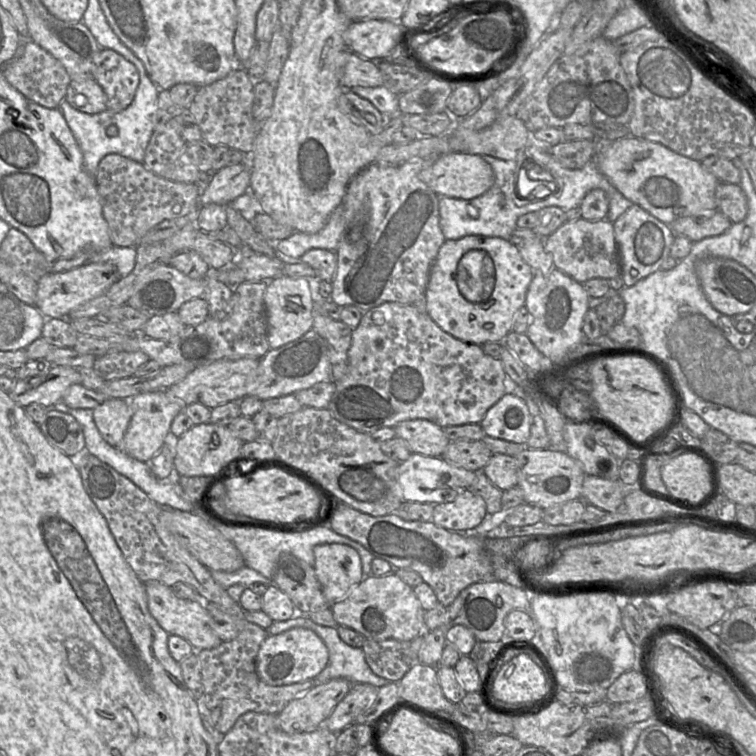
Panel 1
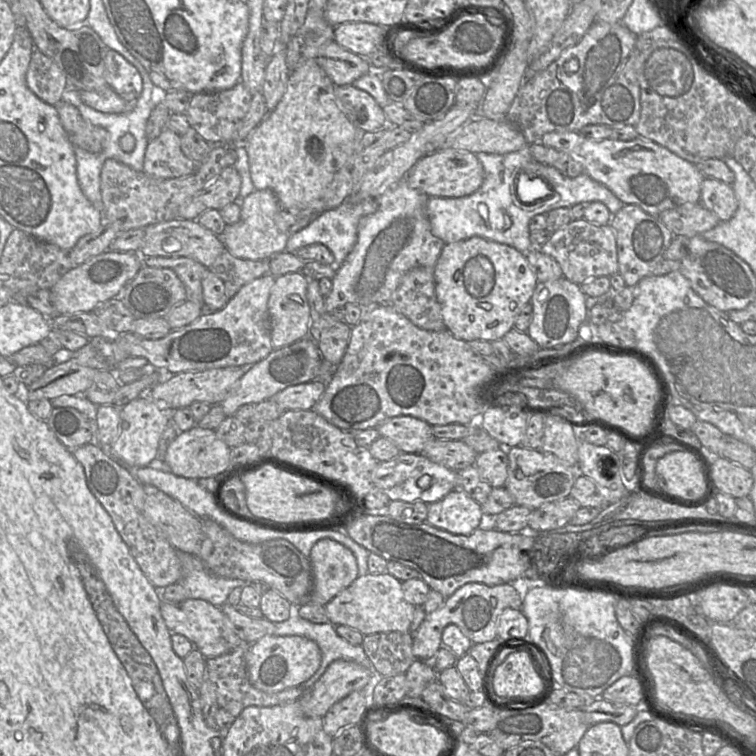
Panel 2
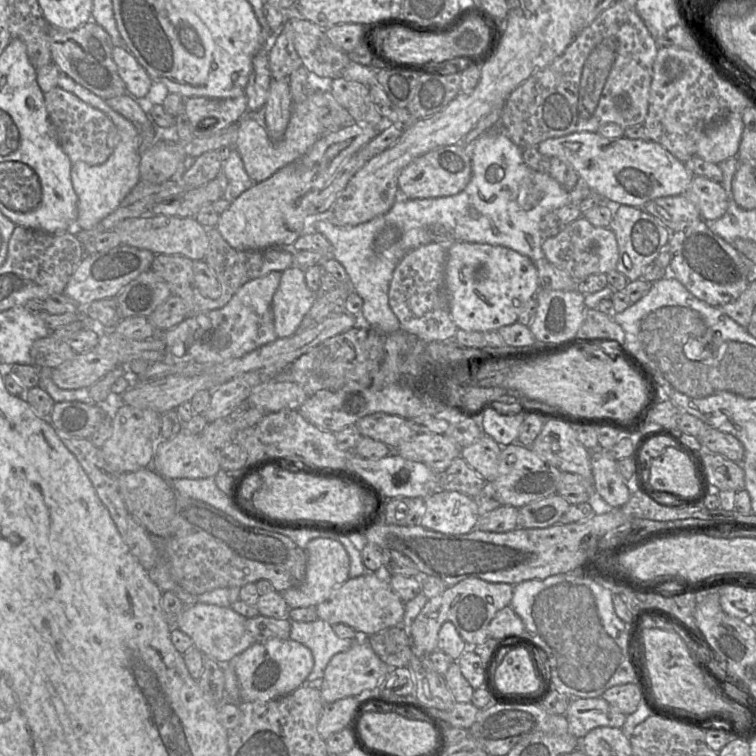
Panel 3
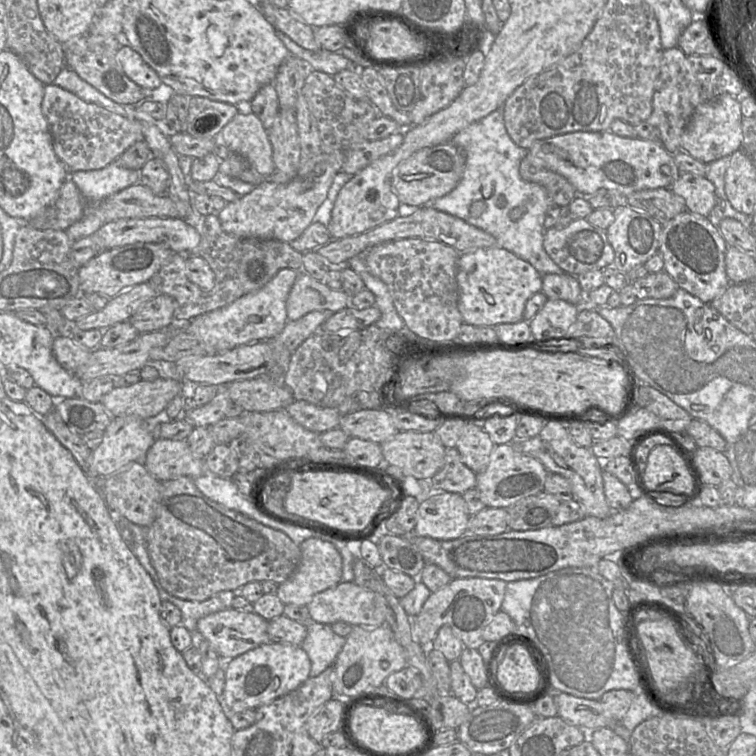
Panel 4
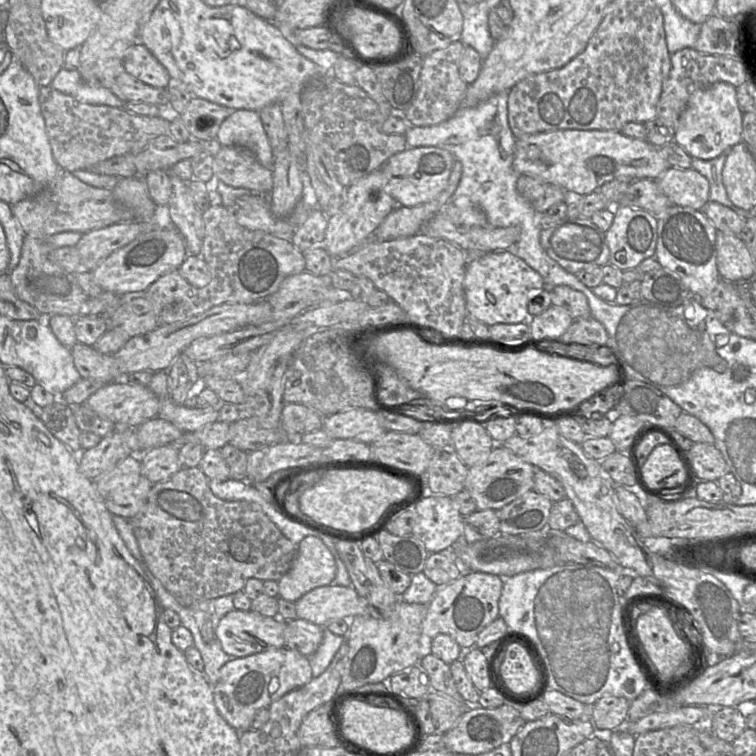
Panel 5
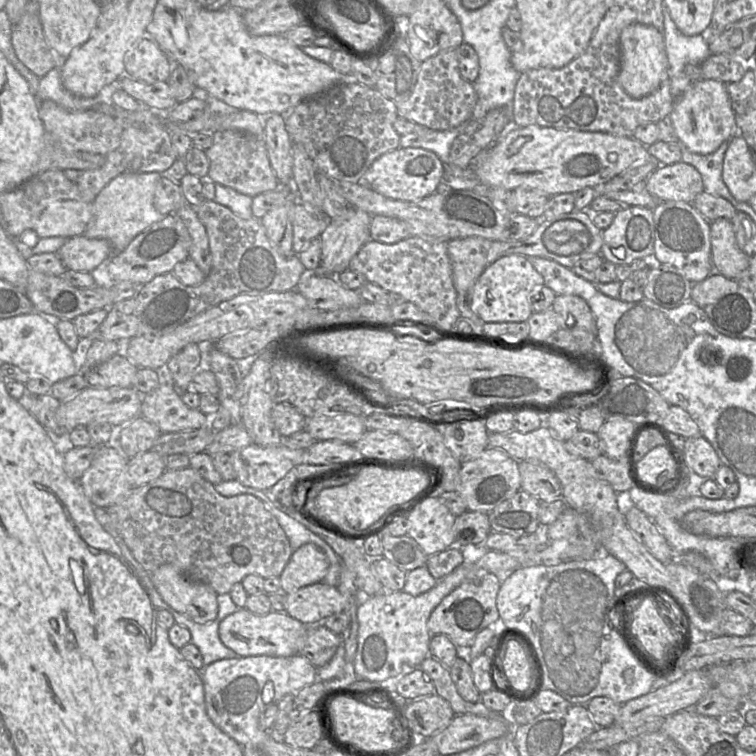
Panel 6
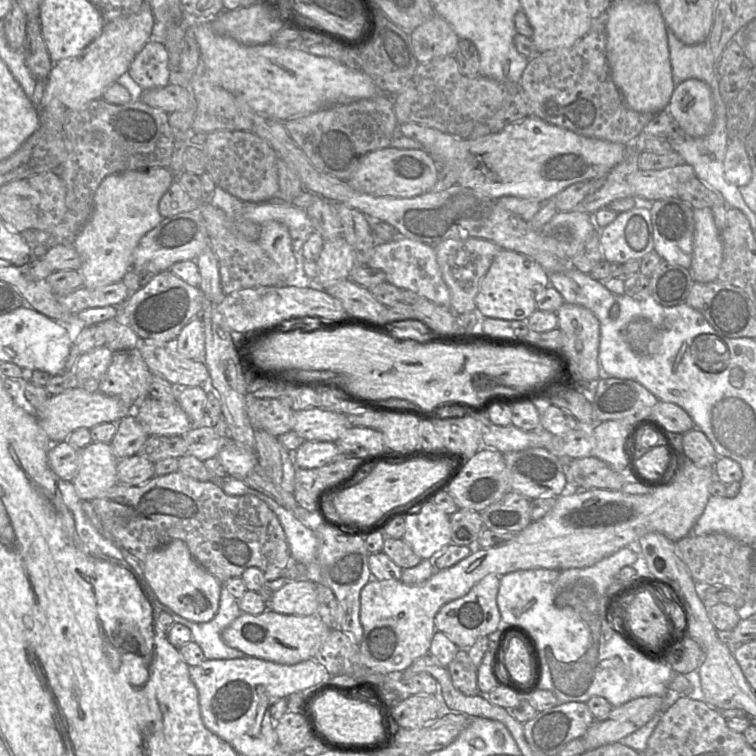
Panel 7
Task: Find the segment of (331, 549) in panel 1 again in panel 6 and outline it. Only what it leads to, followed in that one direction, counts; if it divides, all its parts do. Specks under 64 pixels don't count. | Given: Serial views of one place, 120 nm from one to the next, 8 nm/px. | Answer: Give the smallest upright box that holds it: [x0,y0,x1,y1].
[280,543,329,593]

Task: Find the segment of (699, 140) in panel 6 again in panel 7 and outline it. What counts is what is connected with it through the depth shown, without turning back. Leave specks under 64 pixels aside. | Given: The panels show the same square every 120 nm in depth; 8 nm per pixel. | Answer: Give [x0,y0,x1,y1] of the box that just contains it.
[666,79,714,138]

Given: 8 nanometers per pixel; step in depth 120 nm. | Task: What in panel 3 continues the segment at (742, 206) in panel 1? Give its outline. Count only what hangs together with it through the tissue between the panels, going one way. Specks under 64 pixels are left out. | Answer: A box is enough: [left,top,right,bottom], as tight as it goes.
[684,176,728,221]

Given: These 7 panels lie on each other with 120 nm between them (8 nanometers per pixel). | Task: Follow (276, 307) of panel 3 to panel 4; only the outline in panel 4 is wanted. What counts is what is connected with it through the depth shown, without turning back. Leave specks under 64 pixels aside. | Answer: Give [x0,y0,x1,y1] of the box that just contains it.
[286,270,350,321]

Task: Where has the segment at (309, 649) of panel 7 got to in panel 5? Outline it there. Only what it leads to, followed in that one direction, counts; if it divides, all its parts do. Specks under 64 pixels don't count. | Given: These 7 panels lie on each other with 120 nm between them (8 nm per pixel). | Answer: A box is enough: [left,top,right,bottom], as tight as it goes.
[215,609,285,657]

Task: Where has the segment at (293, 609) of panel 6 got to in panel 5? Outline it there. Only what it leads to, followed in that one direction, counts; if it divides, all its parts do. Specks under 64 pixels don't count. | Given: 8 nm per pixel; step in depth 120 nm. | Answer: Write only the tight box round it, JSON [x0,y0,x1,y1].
[294,584,382,627]

